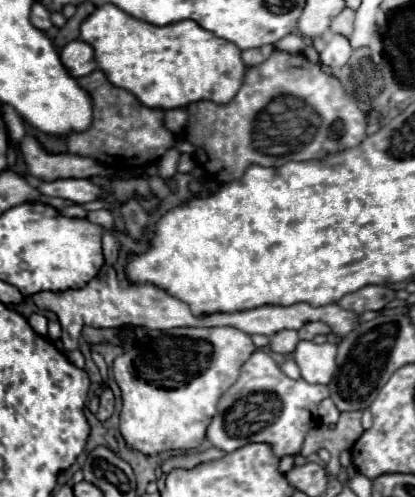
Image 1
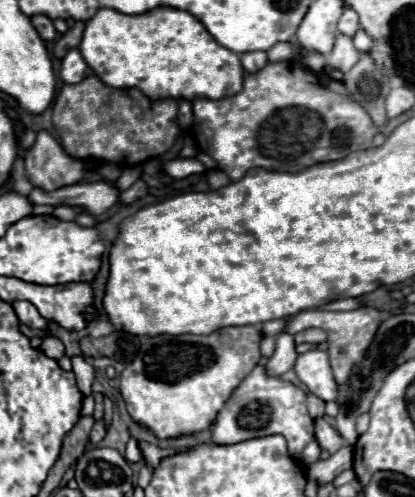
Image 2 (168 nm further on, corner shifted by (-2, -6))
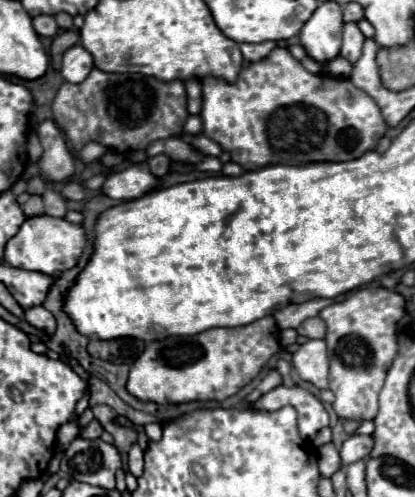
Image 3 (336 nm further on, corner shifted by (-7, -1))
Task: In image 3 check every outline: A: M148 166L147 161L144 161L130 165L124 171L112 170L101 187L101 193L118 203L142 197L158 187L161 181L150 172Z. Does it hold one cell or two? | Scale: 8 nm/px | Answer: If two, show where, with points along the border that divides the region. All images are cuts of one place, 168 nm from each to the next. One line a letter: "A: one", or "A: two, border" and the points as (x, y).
A: one

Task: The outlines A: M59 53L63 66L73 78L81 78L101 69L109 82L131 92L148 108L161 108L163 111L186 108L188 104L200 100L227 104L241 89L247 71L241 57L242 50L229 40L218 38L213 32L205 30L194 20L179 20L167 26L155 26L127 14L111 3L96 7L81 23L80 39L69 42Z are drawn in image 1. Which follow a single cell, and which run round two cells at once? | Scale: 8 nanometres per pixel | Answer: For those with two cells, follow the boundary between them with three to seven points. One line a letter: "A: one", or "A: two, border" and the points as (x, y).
A: two, border (79, 39), (82, 39), (91, 47), (98, 68)

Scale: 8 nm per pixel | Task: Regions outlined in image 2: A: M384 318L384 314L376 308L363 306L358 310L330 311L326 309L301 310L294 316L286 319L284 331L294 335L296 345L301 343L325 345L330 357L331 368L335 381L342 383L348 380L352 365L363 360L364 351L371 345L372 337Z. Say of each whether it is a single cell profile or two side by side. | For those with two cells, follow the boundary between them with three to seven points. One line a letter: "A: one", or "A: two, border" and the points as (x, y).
A: two, border (294, 335), (305, 328), (319, 327), (326, 333), (325, 344)

